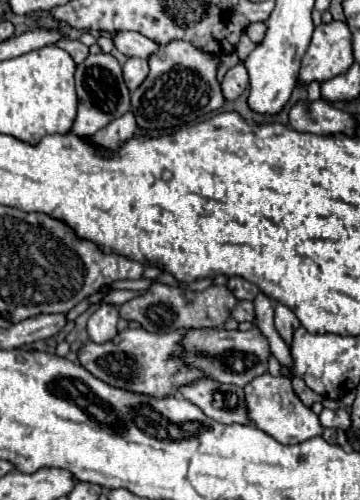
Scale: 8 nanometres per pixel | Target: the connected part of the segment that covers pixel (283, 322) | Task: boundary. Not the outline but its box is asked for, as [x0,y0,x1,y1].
[274,303,300,347]

